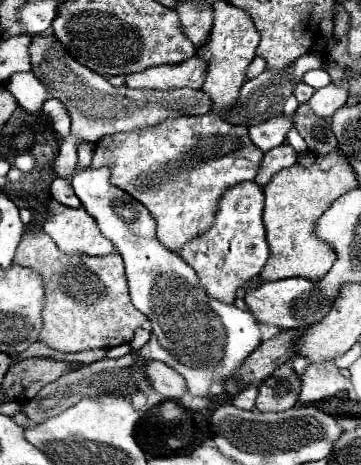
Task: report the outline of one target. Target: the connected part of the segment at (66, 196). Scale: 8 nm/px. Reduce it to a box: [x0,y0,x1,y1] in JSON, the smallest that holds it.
[50,178,82,208]

